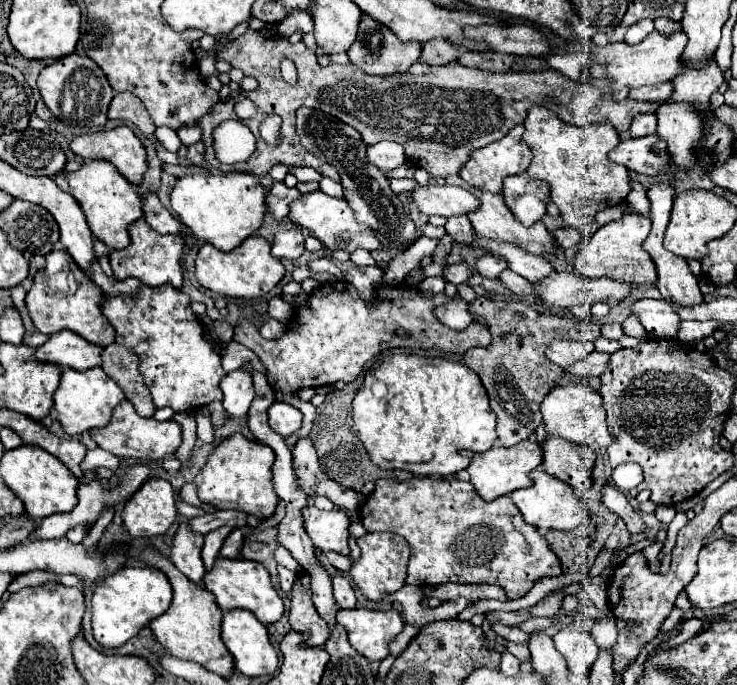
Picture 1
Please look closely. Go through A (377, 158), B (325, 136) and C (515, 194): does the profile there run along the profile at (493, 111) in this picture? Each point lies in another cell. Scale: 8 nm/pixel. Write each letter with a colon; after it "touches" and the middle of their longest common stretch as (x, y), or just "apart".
A: touches (393, 141)
B: touches (309, 150)
C: apart

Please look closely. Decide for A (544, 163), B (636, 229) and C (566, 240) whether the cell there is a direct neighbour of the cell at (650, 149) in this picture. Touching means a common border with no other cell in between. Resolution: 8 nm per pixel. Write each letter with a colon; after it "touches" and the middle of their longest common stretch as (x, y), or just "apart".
A: touches (616, 161)
B: apart
C: apart

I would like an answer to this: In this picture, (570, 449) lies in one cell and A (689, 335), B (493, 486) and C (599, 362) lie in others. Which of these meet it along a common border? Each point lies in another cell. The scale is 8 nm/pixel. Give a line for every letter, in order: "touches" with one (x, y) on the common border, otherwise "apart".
A: apart
B: touches (542, 454)
C: apart

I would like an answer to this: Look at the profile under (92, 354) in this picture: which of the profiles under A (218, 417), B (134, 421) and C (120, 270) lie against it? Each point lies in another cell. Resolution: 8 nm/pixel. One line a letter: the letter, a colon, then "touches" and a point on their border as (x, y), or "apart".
A: apart
B: apart
C: apart

